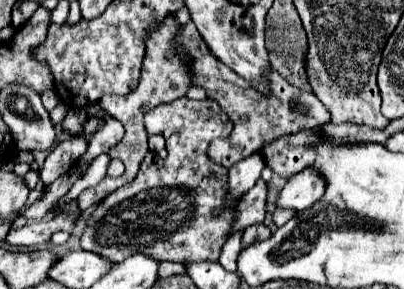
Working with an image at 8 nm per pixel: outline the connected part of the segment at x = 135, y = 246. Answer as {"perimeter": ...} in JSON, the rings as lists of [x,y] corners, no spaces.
{"perimeter":[[[184,97],[148,109],[144,117],[144,125],[150,135],[166,137],[168,157],[160,159],[154,153],[148,153],[140,165],[136,179],[130,185],[124,185],[114,193],[110,193],[98,205],[98,209],[88,221],[86,231],[82,233],[82,249],[104,255],[114,263],[124,261],[134,253],[144,253],[164,261],[178,261],[184,265],[188,265],[188,261],[218,261],[222,247],[230,237],[230,225],[234,225],[234,213],[238,201],[234,201],[234,205],[226,205],[228,169],[222,165],[214,165],[214,161],[206,157],[206,149],[210,147],[212,139],[230,137],[232,133],[230,119],[226,117],[226,113],[222,113],[222,107],[216,101],[210,99],[192,101]]]}

